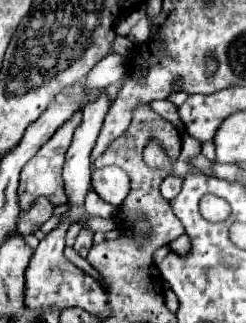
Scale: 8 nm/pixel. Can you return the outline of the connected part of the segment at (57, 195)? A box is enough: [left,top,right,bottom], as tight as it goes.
[18,113,80,211]

